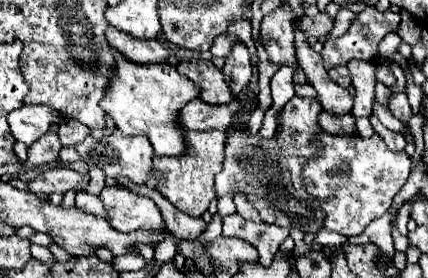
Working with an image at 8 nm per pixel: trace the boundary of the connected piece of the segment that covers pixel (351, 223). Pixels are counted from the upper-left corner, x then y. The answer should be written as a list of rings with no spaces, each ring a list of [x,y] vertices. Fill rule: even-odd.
[[[323,132],[319,136],[319,140],[325,144],[323,146],[323,152],[317,156],[317,158],[311,158],[309,164],[305,166],[303,170],[303,180],[305,180],[305,188],[311,196],[323,200],[323,210],[327,212],[327,220],[325,220],[325,228],[329,230],[335,230],[347,238],[351,236],[359,236],[369,222],[373,222],[375,218],[381,218],[391,202],[393,202],[393,196],[403,188],[403,184],[407,182],[409,178],[409,172],[411,172],[411,158],[403,152],[393,152],[389,150],[389,146],[385,146],[385,142],[379,138],[379,136],[371,136],[371,138],[359,138],[359,136],[333,136],[333,134],[327,134]],[[343,164],[349,164],[349,174],[339,174],[339,166]],[[335,170],[337,174],[331,176],[329,172]]]

